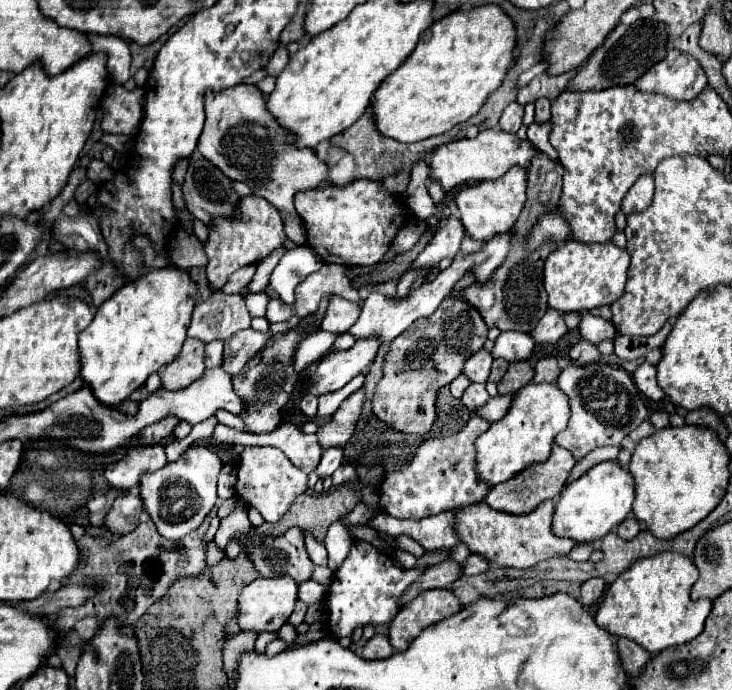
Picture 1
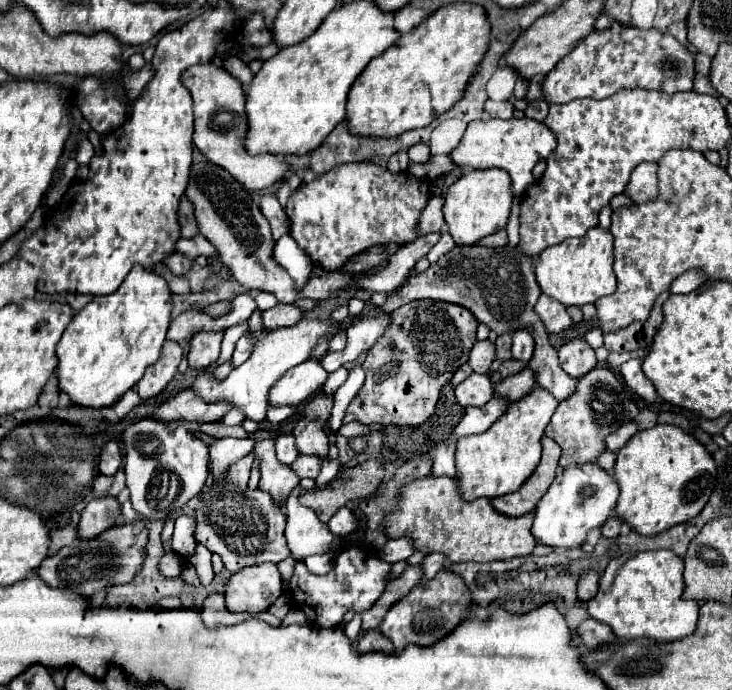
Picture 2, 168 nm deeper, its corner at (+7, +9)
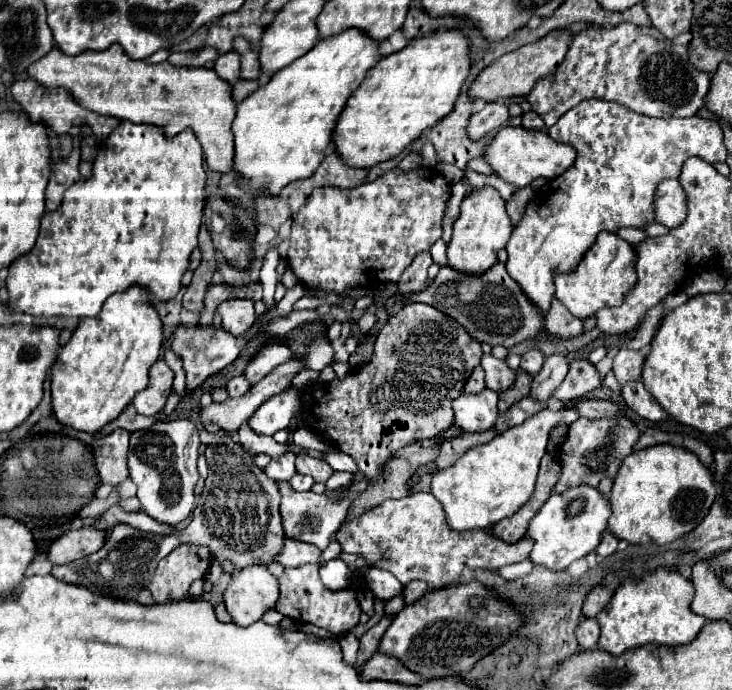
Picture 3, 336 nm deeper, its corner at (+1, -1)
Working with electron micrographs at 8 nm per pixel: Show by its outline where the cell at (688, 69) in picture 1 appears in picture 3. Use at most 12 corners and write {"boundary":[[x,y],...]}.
{"boundary":[[634,23],[576,33],[526,97],[546,127],[580,101],[692,117],[710,73]]}

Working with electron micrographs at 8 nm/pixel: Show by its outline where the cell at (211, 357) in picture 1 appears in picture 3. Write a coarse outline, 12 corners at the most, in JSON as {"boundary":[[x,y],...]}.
{"boundary":[[180,325],[172,351],[186,389],[228,367],[238,339],[214,327]]}

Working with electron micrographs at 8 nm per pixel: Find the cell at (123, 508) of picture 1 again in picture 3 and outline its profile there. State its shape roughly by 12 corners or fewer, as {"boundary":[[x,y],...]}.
{"boundary":[[94,525],[68,531],[48,551],[54,565],[96,553],[106,531]]}

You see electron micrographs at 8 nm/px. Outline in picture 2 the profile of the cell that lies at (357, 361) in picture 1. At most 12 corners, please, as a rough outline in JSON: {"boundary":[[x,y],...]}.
{"boundary":[[308,359],[270,389],[270,407],[300,405],[326,381]]}

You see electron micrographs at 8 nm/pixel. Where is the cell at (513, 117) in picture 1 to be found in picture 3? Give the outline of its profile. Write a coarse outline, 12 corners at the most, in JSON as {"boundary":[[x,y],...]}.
{"boundary":[[486,103],[468,123],[468,135],[480,139],[492,129],[506,127],[506,105]]}

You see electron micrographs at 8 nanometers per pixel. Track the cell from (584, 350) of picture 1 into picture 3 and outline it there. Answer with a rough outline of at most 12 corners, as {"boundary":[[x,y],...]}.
{"boundary":[[588,359],[570,363],[562,385],[554,391],[560,401],[584,397],[602,381]]}

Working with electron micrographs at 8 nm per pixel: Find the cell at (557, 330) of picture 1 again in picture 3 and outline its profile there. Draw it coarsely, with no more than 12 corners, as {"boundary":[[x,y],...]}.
{"boundary":[[558,299],[546,315],[546,331],[560,339],[582,333],[582,321]]}

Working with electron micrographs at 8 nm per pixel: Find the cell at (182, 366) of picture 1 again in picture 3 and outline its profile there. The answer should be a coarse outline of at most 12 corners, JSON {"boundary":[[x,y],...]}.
{"boundary":[[164,359],[150,371],[150,383],[132,405],[156,415],[172,393],[174,371]]}

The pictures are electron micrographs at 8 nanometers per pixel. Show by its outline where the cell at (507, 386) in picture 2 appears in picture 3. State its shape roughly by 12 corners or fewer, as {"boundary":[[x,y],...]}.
{"boundary":[[566,355],[546,357],[530,397],[548,401],[568,373]]}

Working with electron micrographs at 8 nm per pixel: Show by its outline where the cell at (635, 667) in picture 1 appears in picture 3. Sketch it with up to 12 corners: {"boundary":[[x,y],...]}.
{"boundary":[[582,619],[576,637],[582,649],[596,649],[600,627],[596,619]]}

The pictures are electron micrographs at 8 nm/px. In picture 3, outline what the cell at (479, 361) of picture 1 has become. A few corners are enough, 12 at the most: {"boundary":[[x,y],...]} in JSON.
{"boundary":[[482,357],[486,387],[508,389],[516,373],[504,359]]}

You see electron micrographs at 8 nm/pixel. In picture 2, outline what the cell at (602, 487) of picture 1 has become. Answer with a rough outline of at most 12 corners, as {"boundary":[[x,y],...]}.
{"boundary":[[596,463],[556,475],[534,509],[532,535],[580,547],[618,501]]}

